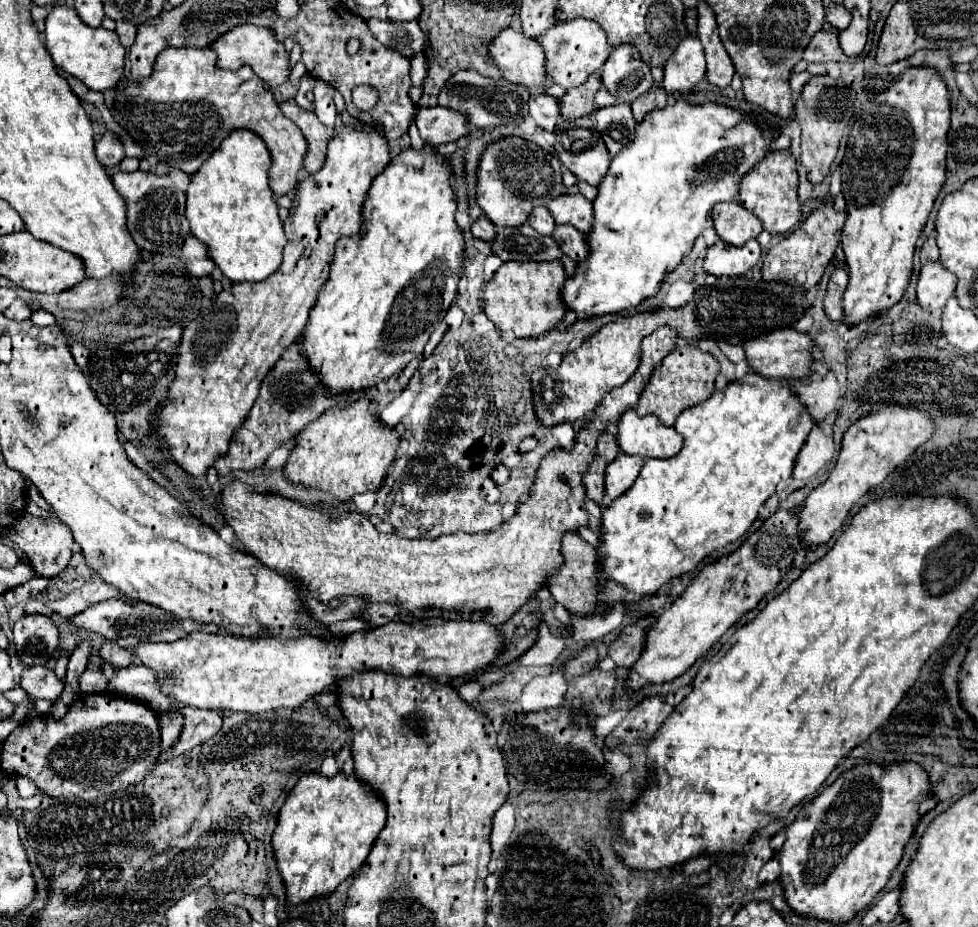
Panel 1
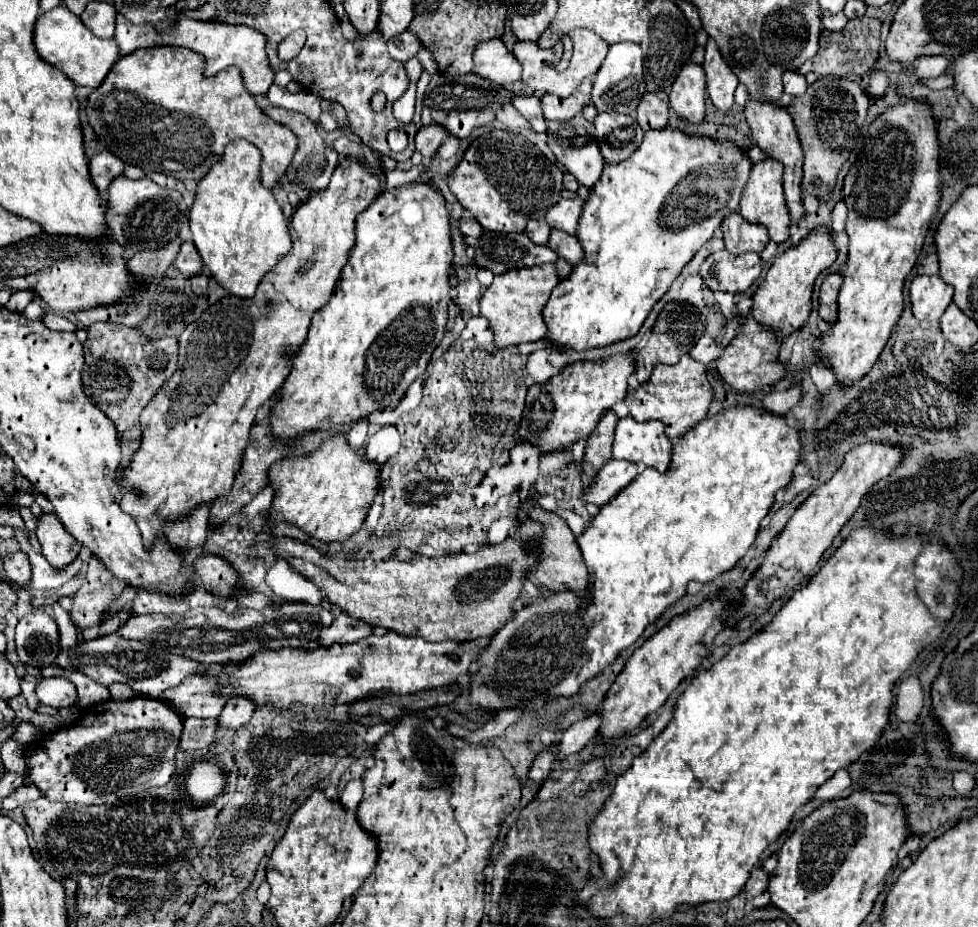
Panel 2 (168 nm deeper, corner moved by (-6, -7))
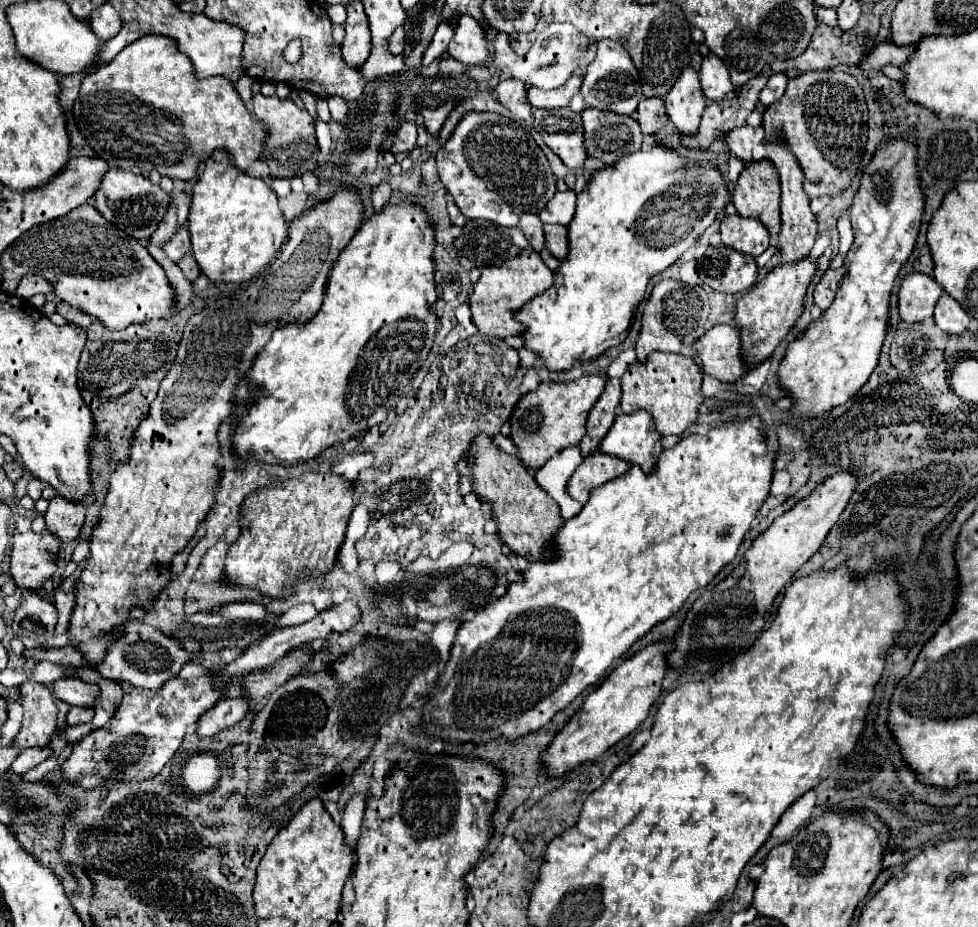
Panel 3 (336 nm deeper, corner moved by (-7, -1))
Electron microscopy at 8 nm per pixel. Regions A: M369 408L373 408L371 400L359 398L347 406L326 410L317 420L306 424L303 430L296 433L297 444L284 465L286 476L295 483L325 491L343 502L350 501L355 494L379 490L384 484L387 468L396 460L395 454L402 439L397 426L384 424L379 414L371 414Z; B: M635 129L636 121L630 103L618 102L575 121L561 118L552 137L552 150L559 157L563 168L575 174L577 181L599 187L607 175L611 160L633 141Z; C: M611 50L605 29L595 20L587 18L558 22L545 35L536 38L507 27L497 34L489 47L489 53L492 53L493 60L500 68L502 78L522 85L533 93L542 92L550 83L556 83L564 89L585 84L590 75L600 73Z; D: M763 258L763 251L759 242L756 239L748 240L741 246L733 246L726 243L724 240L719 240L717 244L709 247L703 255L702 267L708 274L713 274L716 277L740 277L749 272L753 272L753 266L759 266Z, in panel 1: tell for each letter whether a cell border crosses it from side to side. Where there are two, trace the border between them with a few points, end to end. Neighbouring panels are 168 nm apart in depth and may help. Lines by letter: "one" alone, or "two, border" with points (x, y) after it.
A: one
B: two, border (594, 115), (595, 129), (604, 142), (611, 159)
C: two, border (536, 38), (545, 52), (547, 72), (551, 82)
D: one

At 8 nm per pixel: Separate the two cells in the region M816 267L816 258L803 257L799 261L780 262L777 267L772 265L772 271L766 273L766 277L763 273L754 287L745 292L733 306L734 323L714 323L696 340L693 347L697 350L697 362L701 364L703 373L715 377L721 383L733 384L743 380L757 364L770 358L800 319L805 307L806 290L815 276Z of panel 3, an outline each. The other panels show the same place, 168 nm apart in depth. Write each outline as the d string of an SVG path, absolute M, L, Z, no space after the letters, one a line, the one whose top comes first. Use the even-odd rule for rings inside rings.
M810 257L800 258L799 261L780 262L776 267L772 265L770 273L764 273L755 283L754 287L745 292L736 304L734 323L741 330L742 354L744 360L751 366L770 358L776 347L787 337L786 335L795 327L796 321L804 311L806 290L810 285L818 267L817 259Z
M712 324L693 347L697 350L697 362L703 373L717 381L733 384L754 369L744 360L740 327L733 324Z

